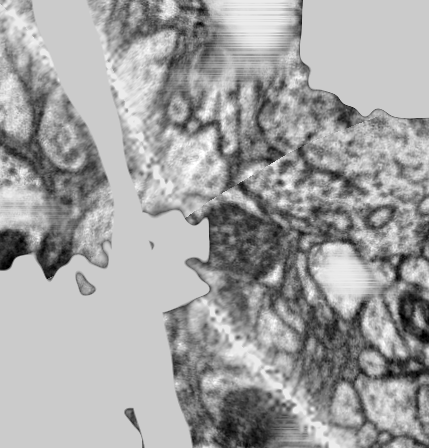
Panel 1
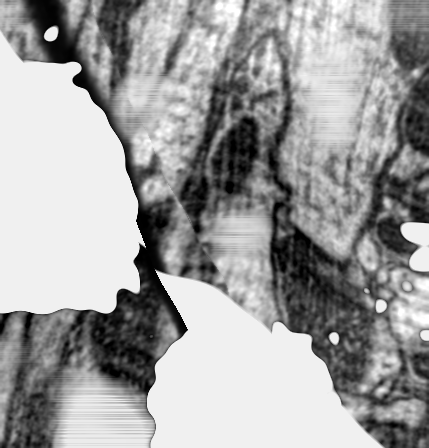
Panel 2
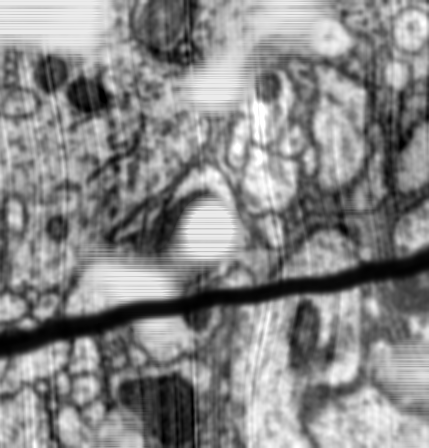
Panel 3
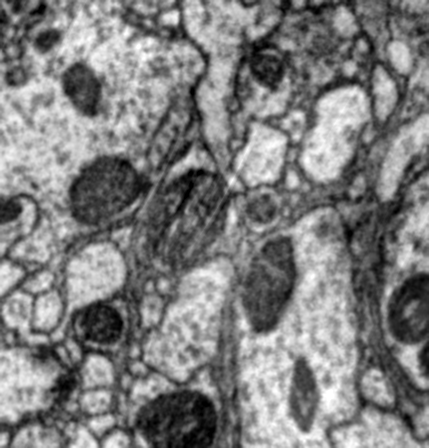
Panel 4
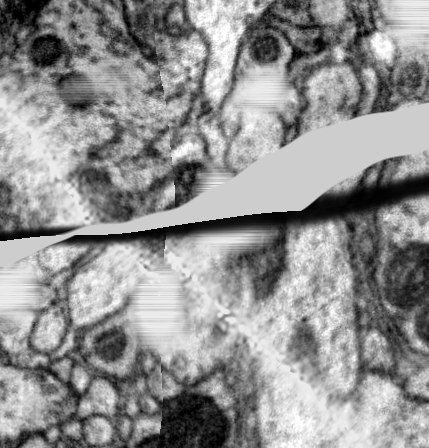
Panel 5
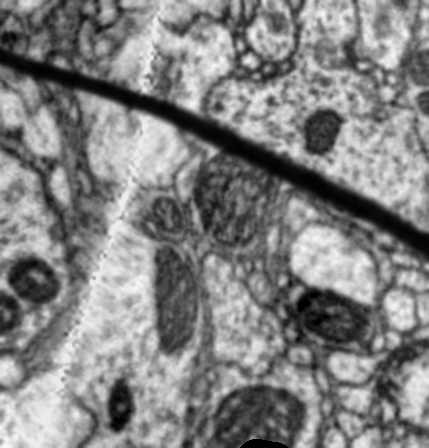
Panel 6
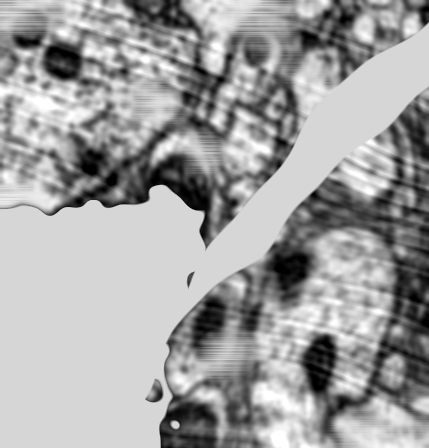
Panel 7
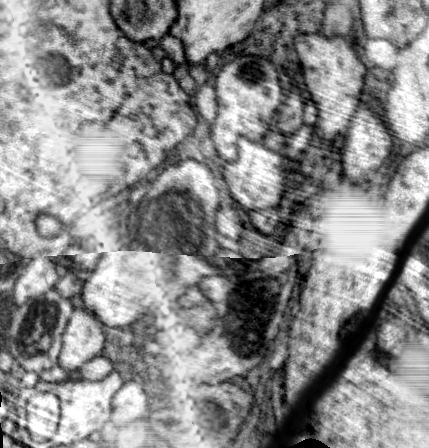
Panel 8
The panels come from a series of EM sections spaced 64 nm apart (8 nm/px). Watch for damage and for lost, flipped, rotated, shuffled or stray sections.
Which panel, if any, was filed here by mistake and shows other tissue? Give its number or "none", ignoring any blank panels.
2

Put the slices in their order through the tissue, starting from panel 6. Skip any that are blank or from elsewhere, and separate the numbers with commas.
6, 4, 5, 7, 3, 1, 8

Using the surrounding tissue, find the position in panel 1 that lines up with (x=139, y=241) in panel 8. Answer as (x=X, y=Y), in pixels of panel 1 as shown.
(x=279, y=256)

